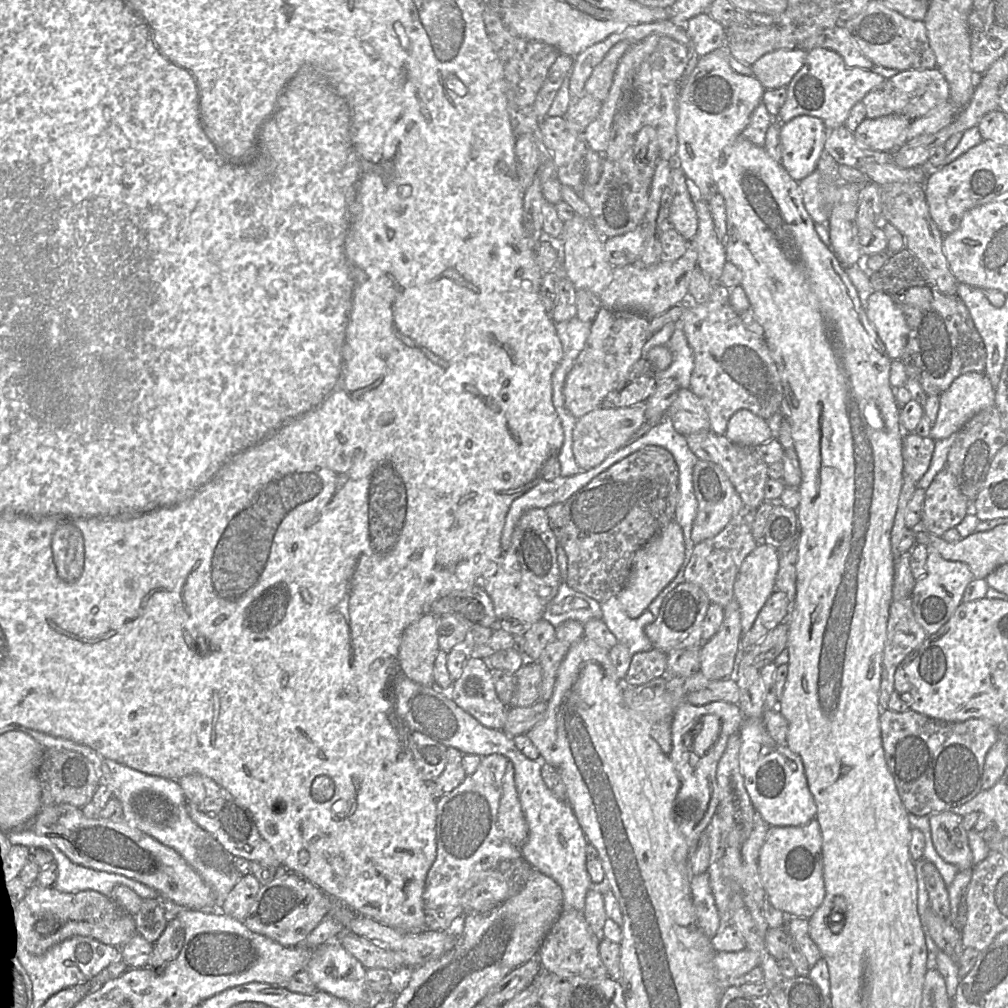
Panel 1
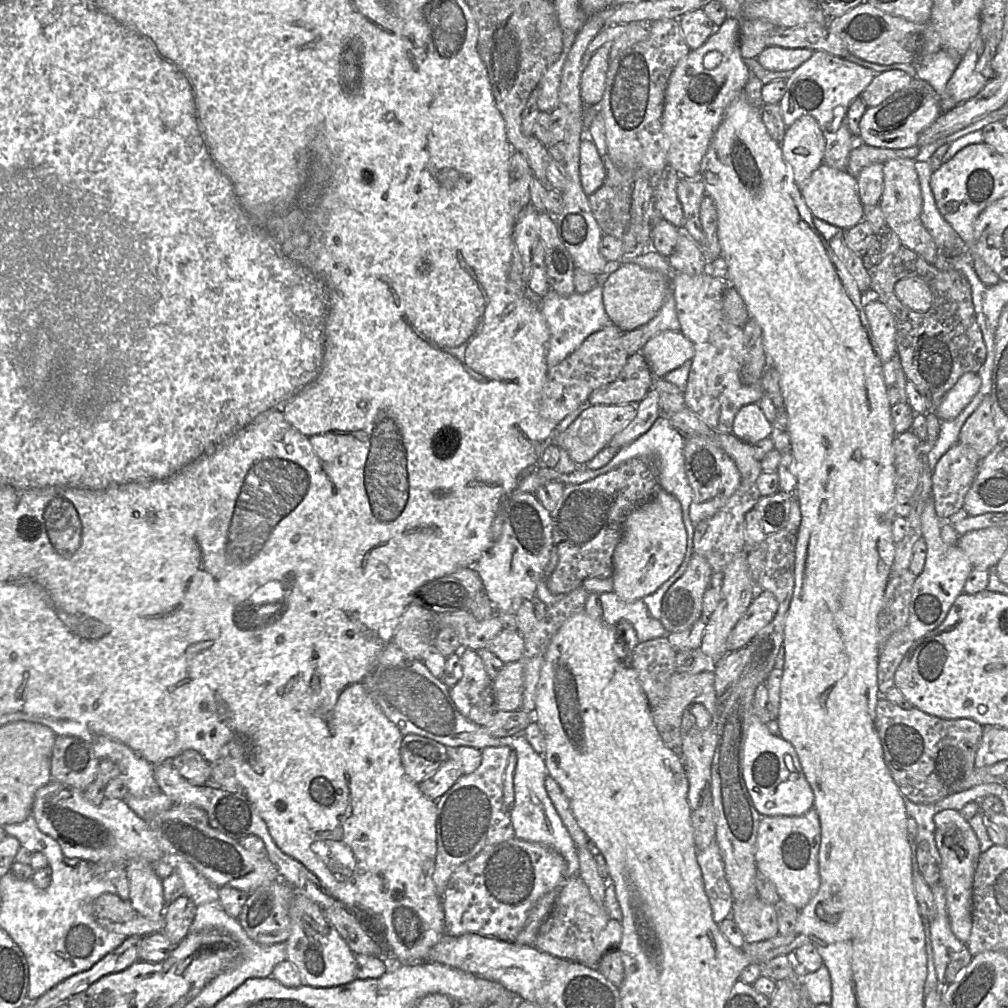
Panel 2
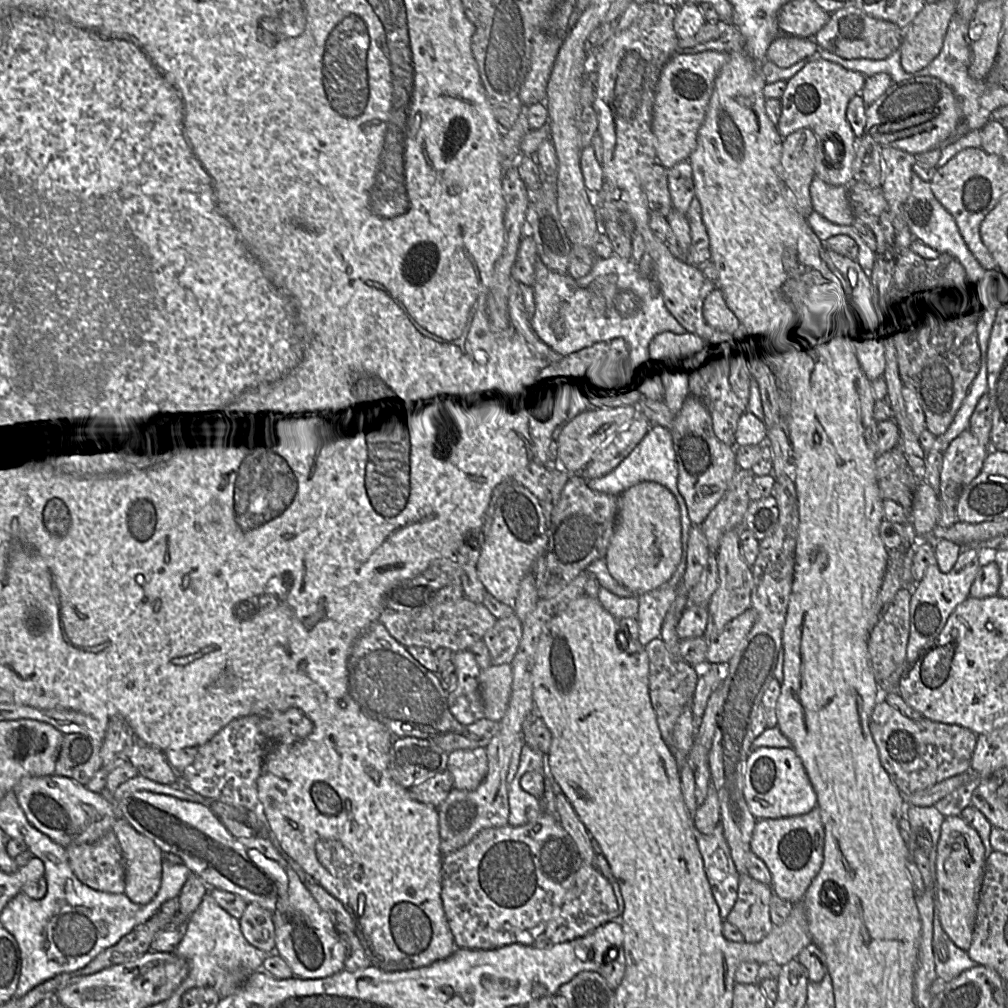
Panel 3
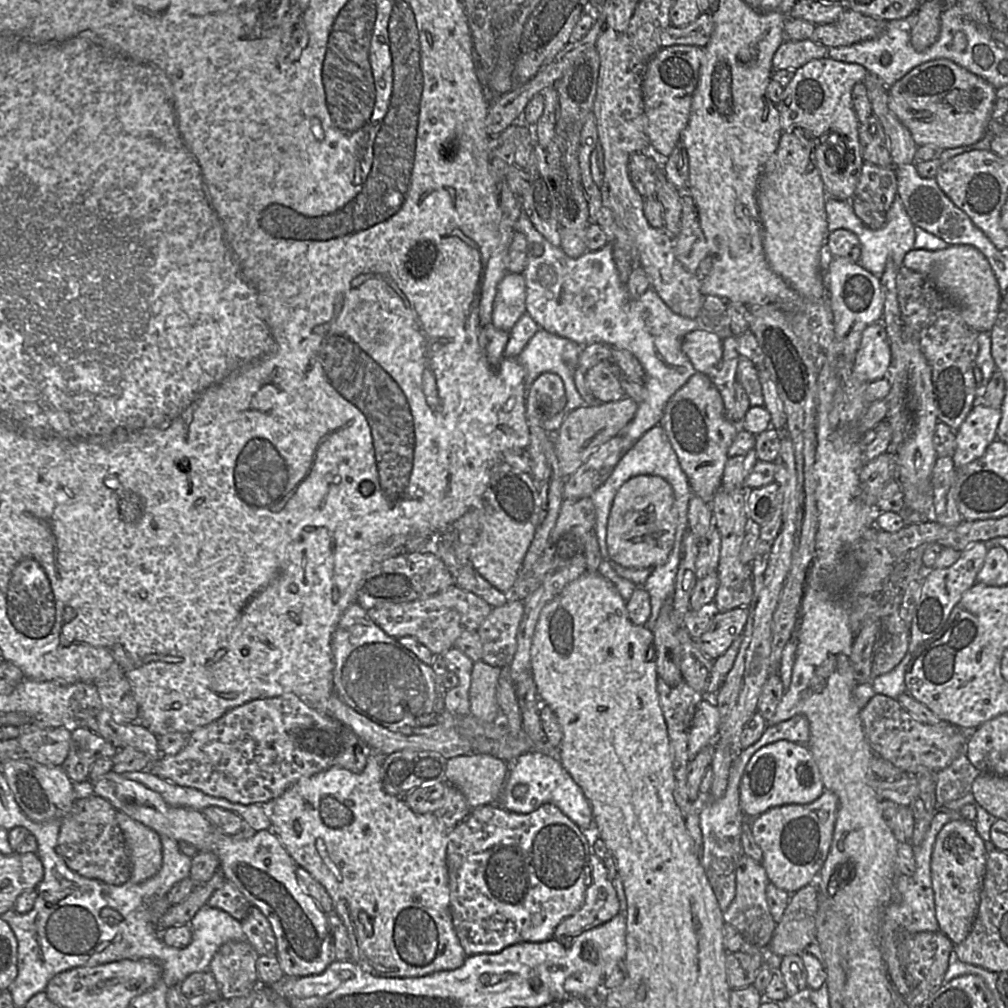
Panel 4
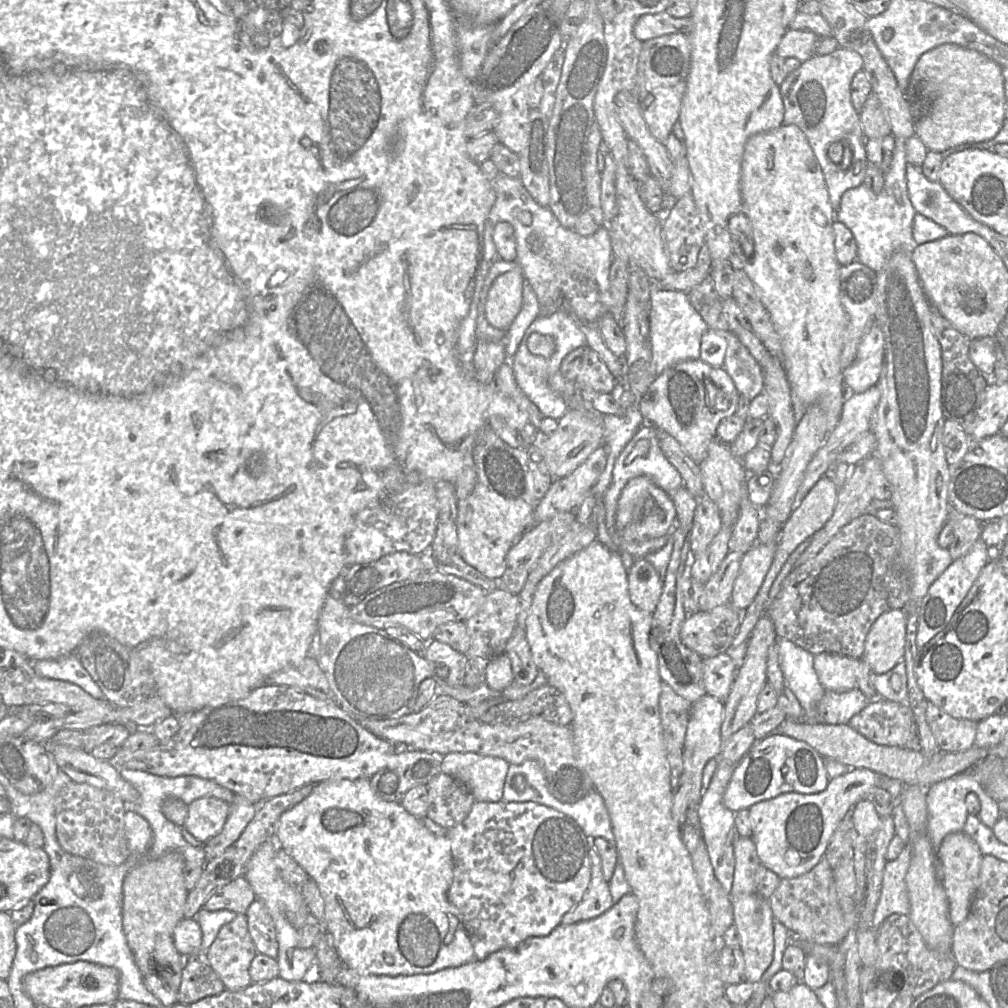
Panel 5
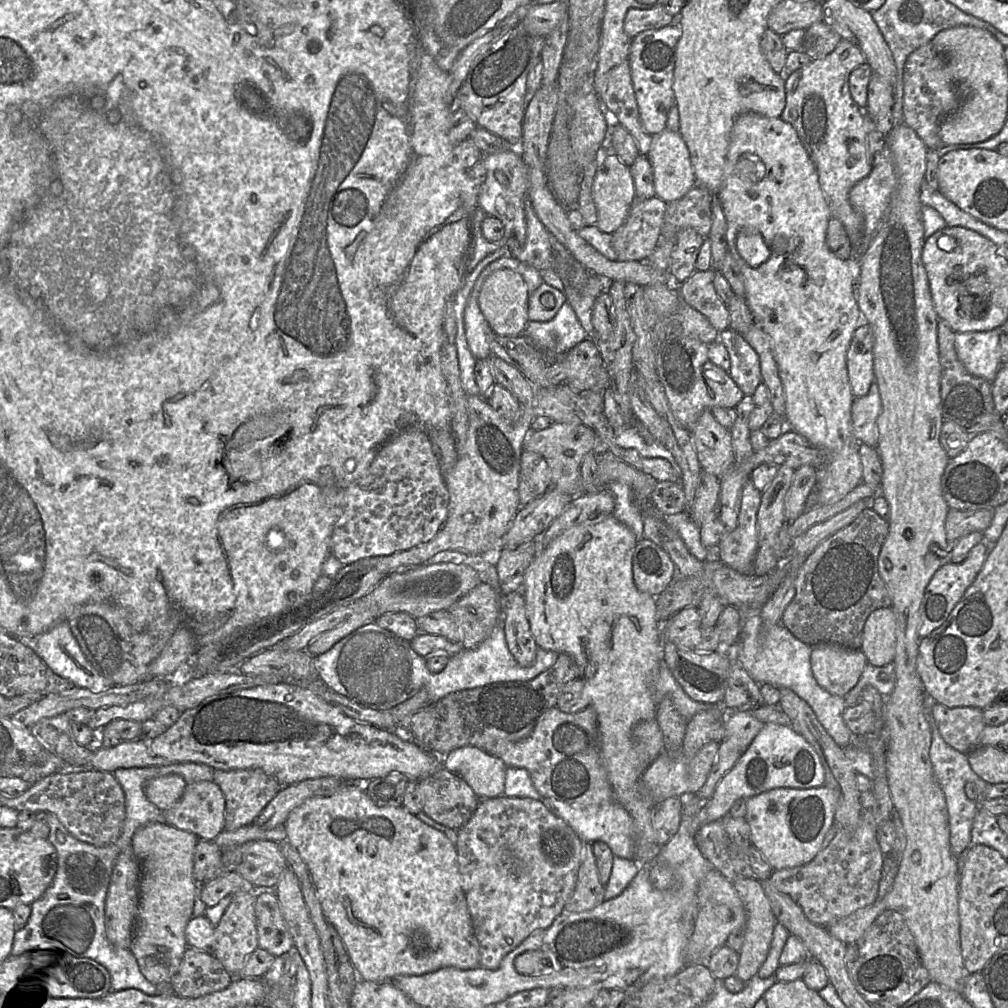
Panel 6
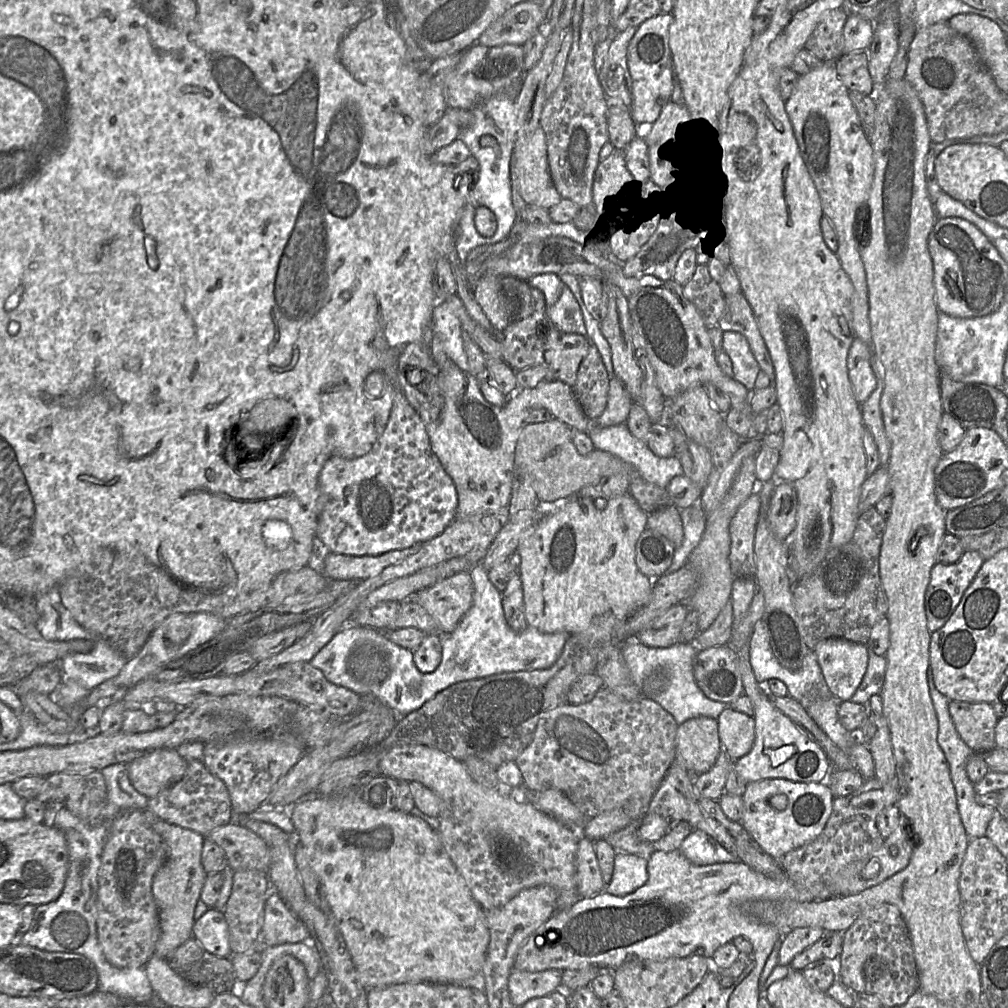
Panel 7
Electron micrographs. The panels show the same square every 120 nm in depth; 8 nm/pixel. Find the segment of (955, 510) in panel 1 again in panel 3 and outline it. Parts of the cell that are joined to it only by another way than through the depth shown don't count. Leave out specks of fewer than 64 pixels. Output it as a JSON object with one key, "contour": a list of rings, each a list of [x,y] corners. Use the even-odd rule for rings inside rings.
{"contour":[[[967,429],[961,432],[942,453],[940,495],[959,500],[963,489],[979,474],[989,446],[982,444]]]}

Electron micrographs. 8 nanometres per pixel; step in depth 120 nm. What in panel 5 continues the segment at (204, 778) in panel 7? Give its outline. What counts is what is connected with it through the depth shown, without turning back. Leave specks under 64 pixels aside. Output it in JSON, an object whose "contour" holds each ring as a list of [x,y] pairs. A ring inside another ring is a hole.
{"contour":[[[214,797],[198,798],[188,806],[183,827],[204,844],[222,830],[229,812],[230,806],[223,800]]]}

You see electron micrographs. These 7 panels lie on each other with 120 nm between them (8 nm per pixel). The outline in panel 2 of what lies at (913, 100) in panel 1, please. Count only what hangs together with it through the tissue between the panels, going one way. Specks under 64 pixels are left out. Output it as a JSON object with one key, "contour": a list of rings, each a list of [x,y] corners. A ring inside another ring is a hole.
{"contour":[[[898,69],[878,73],[862,92],[861,99],[867,107],[878,106],[894,93],[908,86],[912,78]]]}

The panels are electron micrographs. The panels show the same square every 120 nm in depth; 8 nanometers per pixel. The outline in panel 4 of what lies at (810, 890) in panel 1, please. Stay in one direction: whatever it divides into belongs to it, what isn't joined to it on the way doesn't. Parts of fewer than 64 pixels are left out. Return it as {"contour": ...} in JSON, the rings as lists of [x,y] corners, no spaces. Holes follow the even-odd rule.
{"contour":[[[824,790],[822,795],[809,804],[786,804],[770,808],[755,818],[748,818],[753,837],[763,855],[762,865],[769,882],[777,888],[793,894],[808,884],[813,884],[827,858],[833,839],[839,801],[835,793]]]}

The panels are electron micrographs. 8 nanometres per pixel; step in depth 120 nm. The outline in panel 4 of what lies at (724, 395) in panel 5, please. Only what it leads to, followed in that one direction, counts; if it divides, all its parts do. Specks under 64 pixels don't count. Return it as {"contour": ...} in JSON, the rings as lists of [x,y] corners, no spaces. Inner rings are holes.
{"contour":[[[695,372],[674,393],[666,404],[659,424],[665,430],[688,478],[692,494],[711,504],[722,485],[724,468],[729,457],[728,450],[740,429],[740,424],[725,417],[723,399],[705,373]]]}

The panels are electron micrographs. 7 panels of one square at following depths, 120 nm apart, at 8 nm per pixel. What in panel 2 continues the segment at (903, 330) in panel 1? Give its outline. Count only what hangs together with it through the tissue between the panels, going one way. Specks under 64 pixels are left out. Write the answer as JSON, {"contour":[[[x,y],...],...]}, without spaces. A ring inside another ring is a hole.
{"contour":[[[878,299],[864,304],[876,355],[885,363],[896,355],[896,327],[892,313]]]}

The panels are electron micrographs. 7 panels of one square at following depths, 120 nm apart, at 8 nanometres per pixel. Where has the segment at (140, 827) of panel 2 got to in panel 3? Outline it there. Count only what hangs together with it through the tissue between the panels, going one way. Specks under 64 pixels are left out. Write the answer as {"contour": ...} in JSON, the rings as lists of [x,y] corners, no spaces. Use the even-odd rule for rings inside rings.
{"contour":[[[53,774],[42,777],[25,777],[19,781],[13,791],[28,821],[64,848],[73,843],[81,844],[97,841],[106,832],[112,830],[116,820],[121,817],[100,793],[92,792],[85,785],[65,776]]]}

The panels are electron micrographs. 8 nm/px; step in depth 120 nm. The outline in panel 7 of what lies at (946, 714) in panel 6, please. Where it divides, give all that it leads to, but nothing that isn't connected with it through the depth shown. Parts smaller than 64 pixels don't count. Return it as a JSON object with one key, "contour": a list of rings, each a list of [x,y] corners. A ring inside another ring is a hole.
{"contour":[[[950,701],[949,713],[960,738],[973,751],[985,754],[995,745],[995,728],[999,721],[992,704]]]}

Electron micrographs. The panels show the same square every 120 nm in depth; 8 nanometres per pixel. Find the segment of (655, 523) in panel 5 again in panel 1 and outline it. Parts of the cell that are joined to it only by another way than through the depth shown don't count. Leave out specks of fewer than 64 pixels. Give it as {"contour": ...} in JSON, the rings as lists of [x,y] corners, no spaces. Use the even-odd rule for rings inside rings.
{"contour":[[[676,520],[671,521],[634,555],[626,585],[616,596],[630,618],[639,617],[675,578],[685,557],[683,530]]]}

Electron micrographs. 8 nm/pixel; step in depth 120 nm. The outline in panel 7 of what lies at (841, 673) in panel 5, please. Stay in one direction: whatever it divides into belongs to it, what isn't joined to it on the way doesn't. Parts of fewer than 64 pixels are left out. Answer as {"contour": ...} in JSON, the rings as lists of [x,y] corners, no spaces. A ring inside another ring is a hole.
{"contour":[[[830,638],[814,648],[825,683],[839,702],[850,701],[868,665],[868,647],[842,638]]]}

